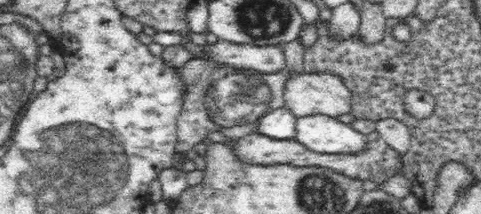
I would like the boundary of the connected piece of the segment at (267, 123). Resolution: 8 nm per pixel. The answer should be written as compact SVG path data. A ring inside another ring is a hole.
M284 106L271 109L256 121L255 133L277 140L293 139L295 136L296 116Z

